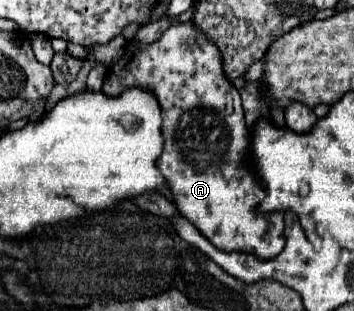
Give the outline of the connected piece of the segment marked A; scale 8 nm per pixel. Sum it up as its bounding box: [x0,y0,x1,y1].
[101,22,285,258]

